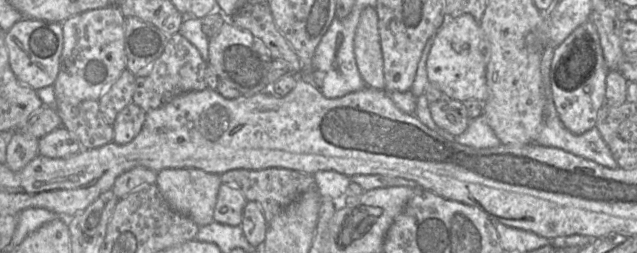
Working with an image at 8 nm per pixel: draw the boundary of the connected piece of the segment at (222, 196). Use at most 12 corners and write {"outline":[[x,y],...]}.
{"outline":[[222,183],[213,220],[241,225],[246,202],[239,188]]}

